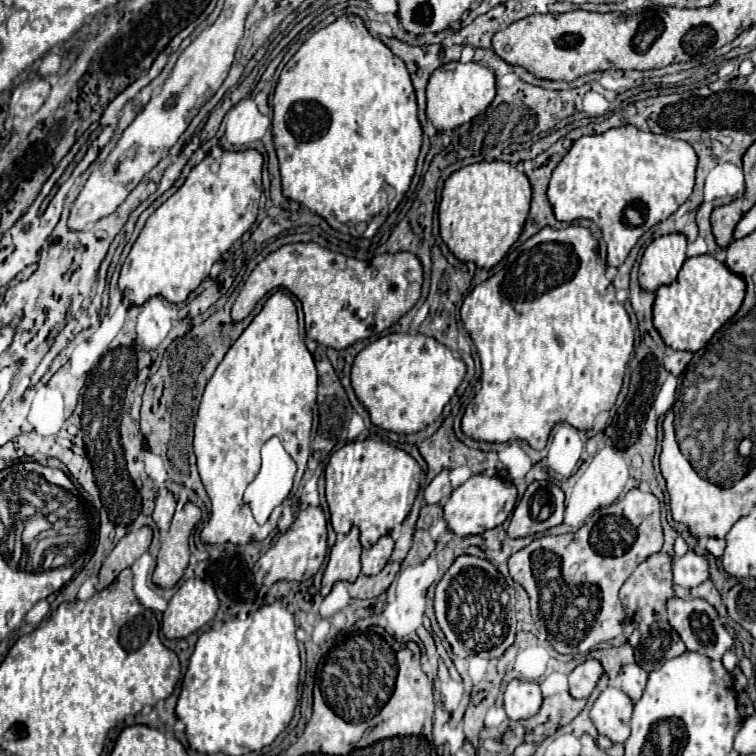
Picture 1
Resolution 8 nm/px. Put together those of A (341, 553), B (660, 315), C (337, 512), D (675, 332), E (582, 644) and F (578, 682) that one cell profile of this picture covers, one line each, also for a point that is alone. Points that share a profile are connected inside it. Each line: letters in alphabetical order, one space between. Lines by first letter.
A
B D
C
E
F

